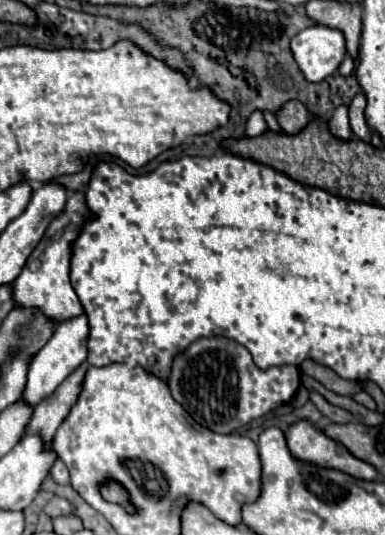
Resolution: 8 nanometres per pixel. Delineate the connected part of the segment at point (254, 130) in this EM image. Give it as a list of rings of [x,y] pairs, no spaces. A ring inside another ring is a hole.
[[[253,112],[249,122],[247,122],[247,136],[253,138],[253,136],[261,136],[265,132],[267,132],[267,122],[265,122],[263,114],[261,112]]]

